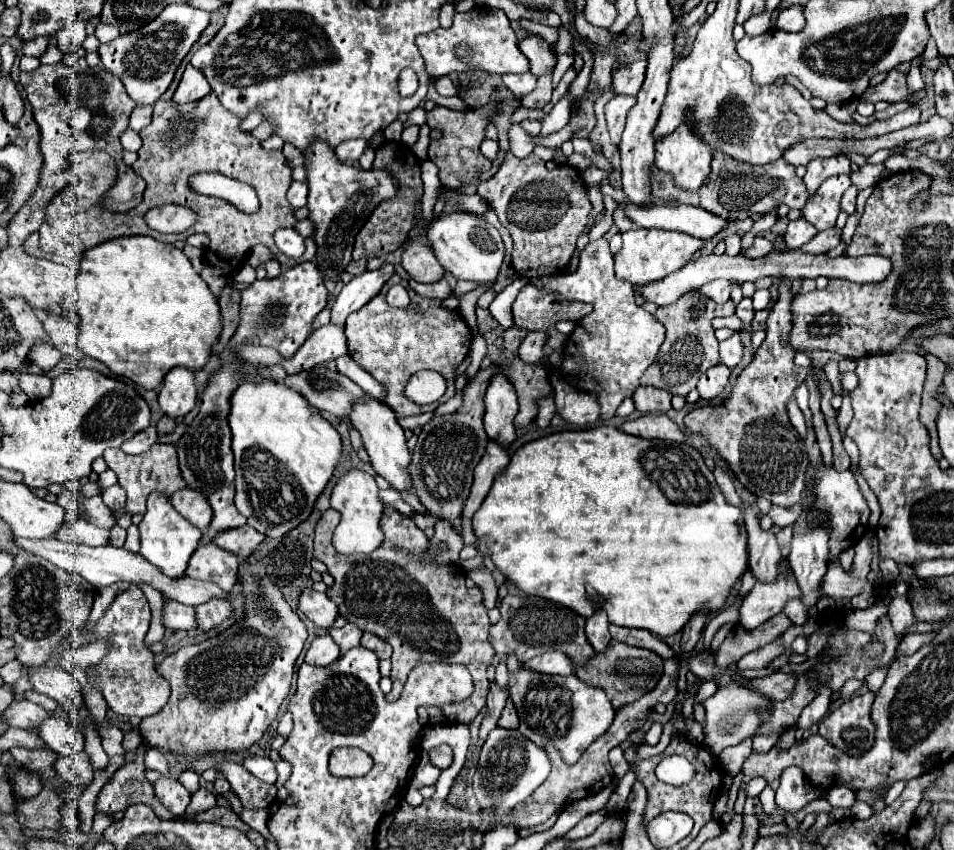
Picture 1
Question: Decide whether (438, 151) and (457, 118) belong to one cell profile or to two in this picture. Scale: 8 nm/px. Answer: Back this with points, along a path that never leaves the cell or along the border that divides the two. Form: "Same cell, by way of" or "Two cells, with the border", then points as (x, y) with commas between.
Same cell, by way of (448, 134)

